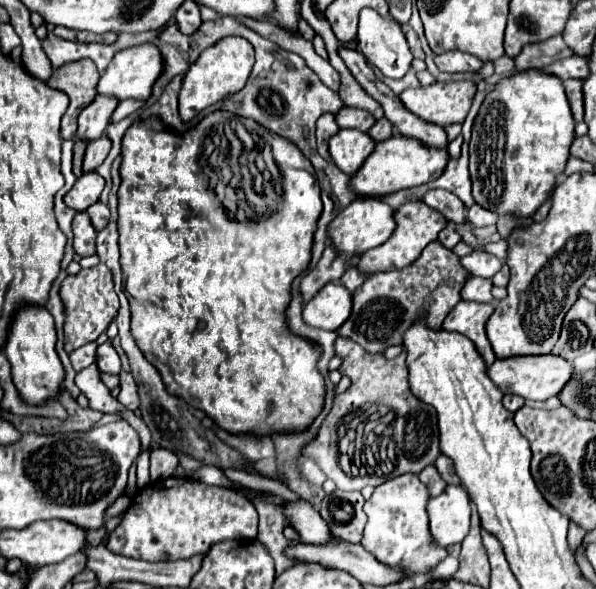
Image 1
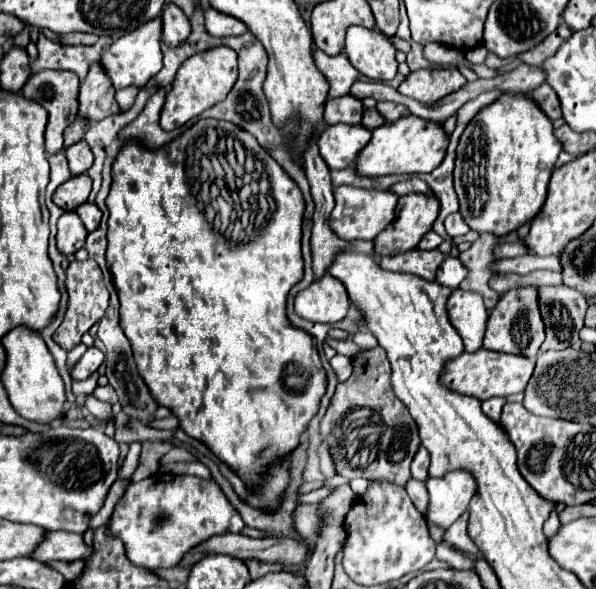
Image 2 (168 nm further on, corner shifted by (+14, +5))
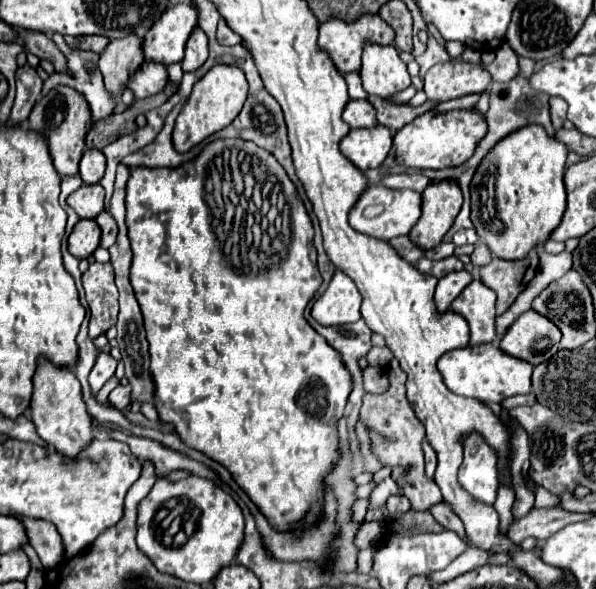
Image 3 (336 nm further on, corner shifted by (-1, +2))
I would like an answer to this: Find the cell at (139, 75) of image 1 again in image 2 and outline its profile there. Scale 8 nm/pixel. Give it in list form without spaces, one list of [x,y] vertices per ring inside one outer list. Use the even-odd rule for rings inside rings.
[[[161,17],[141,25],[139,29],[133,29],[125,33],[121,39],[117,39],[103,55],[101,65],[107,69],[113,87],[125,89],[129,85],[143,87],[151,77],[155,77],[163,69],[163,53],[161,53]]]

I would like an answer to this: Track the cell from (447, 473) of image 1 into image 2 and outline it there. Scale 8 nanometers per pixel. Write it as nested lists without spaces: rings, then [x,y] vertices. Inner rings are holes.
[[[419,447],[419,451],[413,457],[413,463],[411,463],[411,475],[417,477],[417,481],[425,481],[427,467],[429,467],[429,453],[423,447]]]

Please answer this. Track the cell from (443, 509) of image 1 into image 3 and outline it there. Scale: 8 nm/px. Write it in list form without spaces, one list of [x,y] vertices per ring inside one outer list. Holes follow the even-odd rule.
[[[470,434],[464,440],[464,462],[458,470],[460,486],[482,504],[492,506],[498,490],[496,452],[478,436]]]

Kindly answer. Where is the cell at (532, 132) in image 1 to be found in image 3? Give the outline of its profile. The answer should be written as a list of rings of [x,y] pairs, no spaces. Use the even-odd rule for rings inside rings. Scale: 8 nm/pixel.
[[[528,124],[528,128],[520,128],[520,132],[504,136],[504,140],[500,140],[500,144],[496,144],[496,148],[492,148],[492,152],[482,158],[470,184],[472,222],[480,240],[488,244],[494,256],[504,260],[518,260],[524,258],[538,242],[546,242],[550,238],[566,208],[566,192],[562,182],[566,156],[568,148],[564,144],[560,144],[554,136],[548,136],[546,130],[538,124]]]

